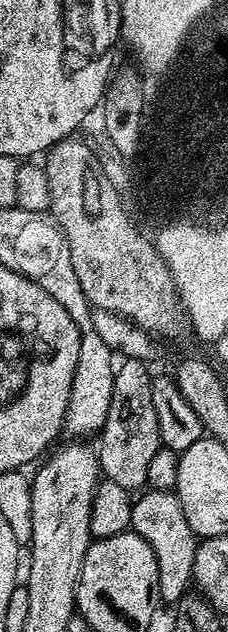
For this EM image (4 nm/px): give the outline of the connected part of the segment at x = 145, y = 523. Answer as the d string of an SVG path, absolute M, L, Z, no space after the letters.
M144 491L143 497L136 499L131 506L130 531L136 532L153 550L153 558L157 558L157 578L159 579L159 598L164 605L178 605L181 597L188 595L193 581L193 558L199 545L194 530L185 519L185 510L181 510L181 502L174 491Z

